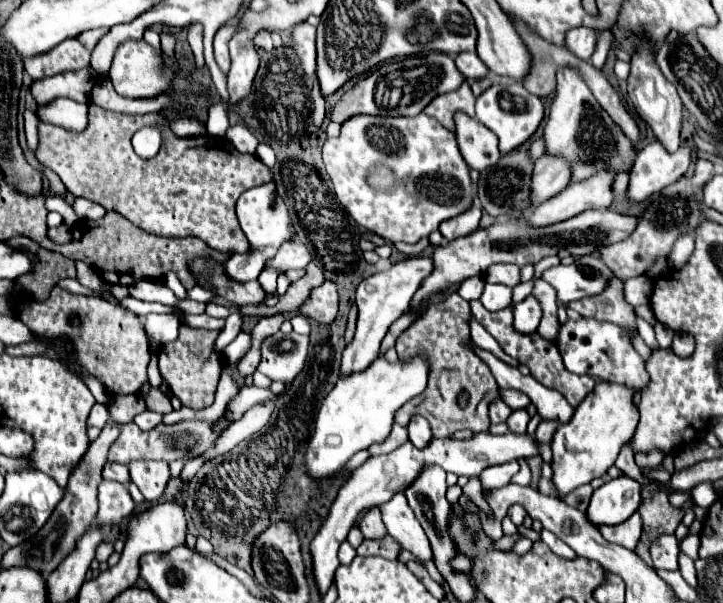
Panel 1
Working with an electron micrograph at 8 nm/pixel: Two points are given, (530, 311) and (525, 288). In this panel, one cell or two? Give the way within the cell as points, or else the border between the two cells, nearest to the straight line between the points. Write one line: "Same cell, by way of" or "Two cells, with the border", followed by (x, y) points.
Two cells, with the border (513, 304), (521, 303), (522, 301), (524, 301), (524, 299), (527, 299), (532, 294)

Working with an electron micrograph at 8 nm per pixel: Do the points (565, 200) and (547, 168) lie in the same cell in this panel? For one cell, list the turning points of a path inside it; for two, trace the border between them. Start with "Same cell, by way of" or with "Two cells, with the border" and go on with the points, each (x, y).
Two cells, with the border (534, 207), (547, 201), (550, 197), (555, 197), (571, 182)

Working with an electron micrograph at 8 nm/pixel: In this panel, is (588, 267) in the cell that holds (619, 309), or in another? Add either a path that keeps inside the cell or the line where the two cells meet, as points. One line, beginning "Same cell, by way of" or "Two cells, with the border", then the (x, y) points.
Two cells, with the border (565, 306), (572, 301), (583, 300), (584, 297), (599, 296), (607, 288), (608, 281), (615, 278)

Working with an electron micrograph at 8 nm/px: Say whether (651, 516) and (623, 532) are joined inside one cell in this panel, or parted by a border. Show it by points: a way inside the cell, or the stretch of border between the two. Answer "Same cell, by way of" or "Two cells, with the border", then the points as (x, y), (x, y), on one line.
Two cells, with the border (634, 550), (636, 548), (636, 545), (639, 544), (641, 534), (643, 533), (642, 518), (641, 515), (637, 512)

